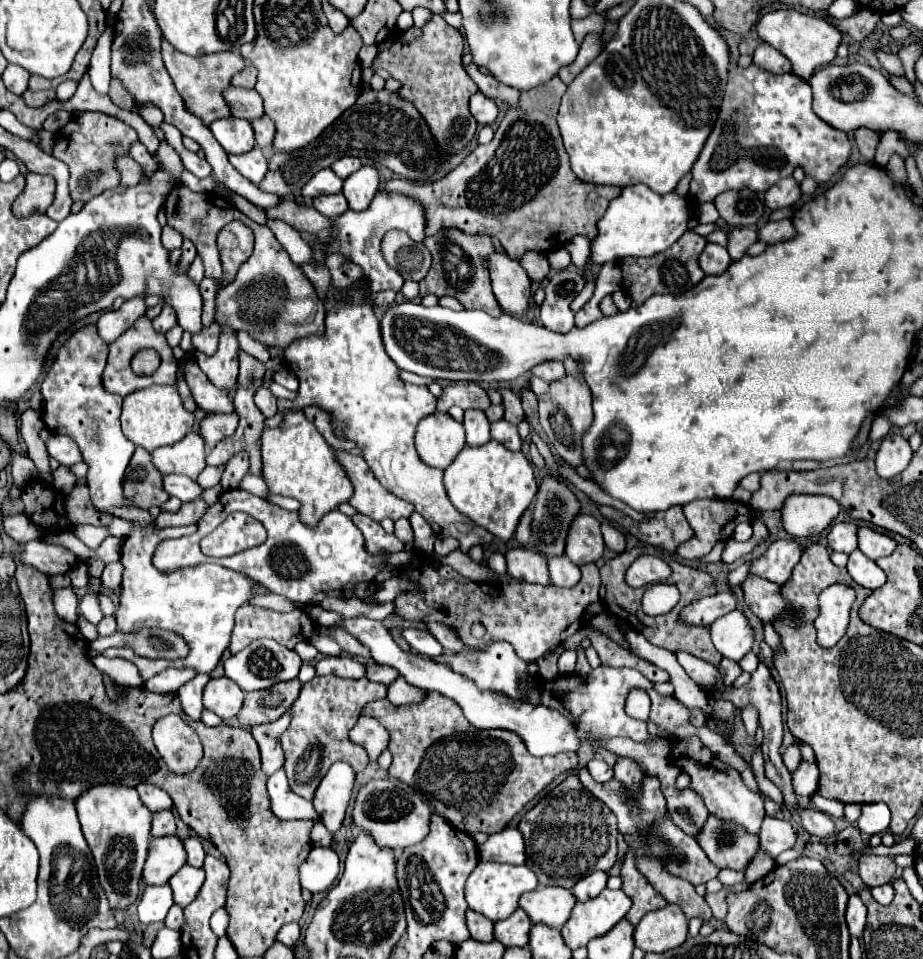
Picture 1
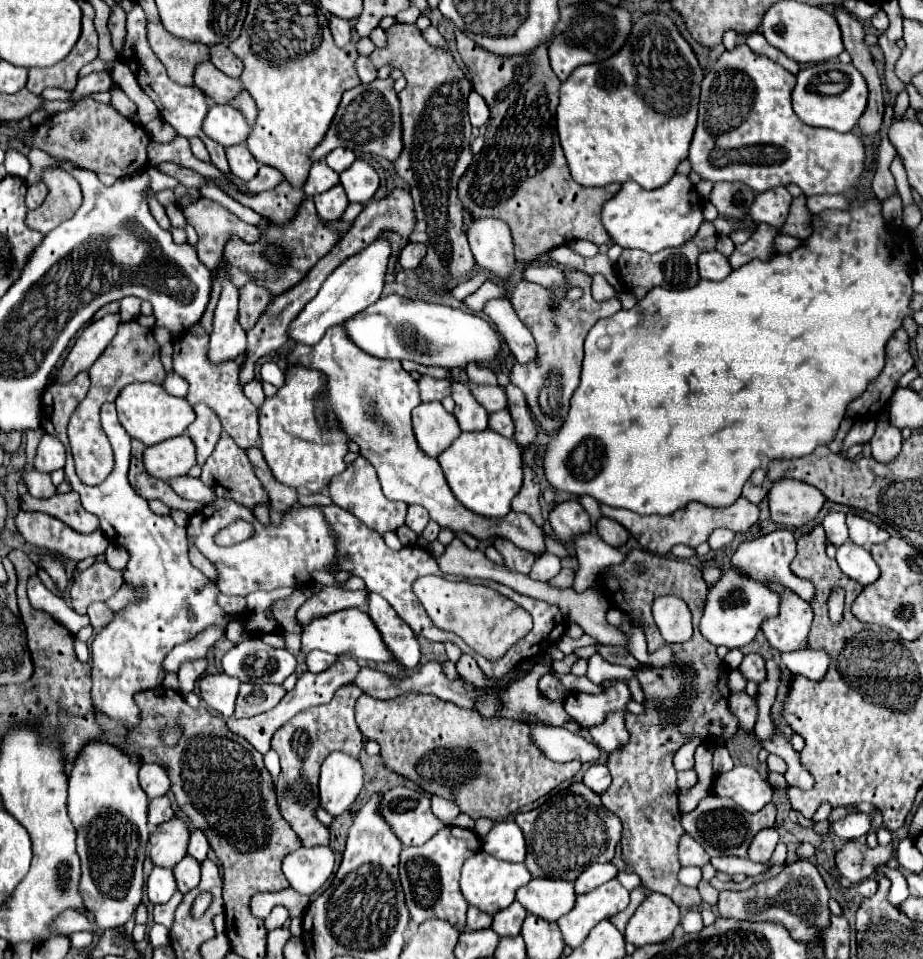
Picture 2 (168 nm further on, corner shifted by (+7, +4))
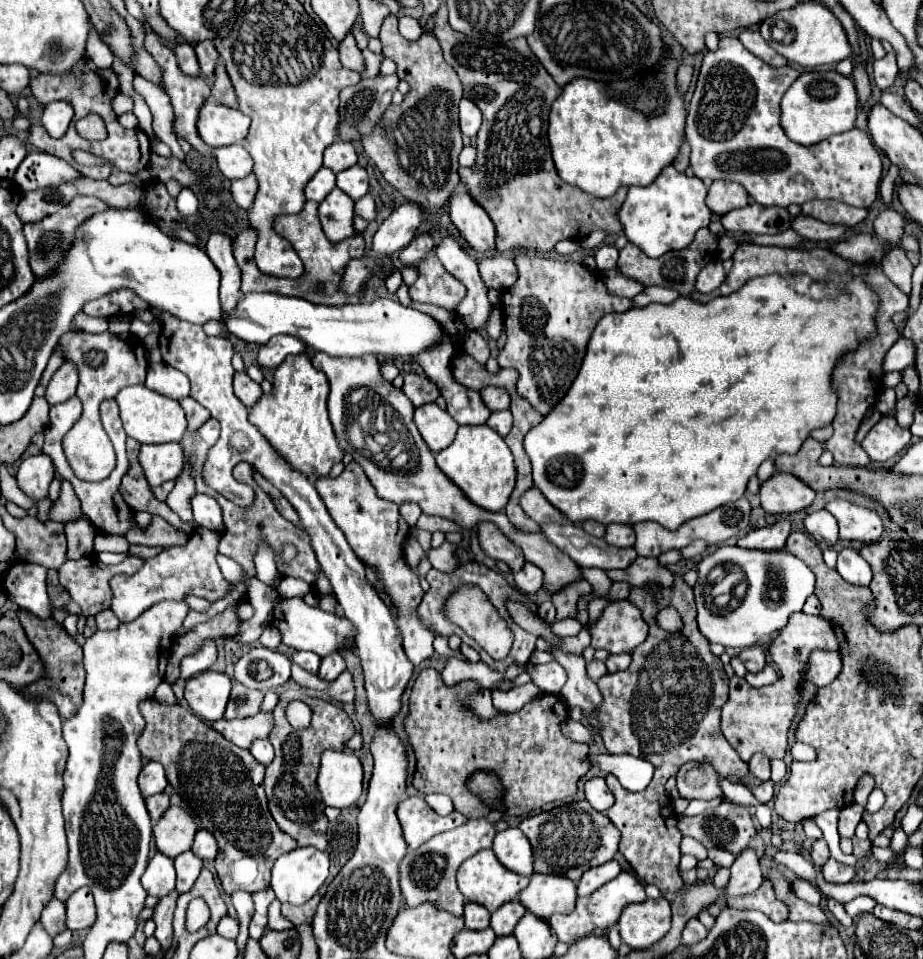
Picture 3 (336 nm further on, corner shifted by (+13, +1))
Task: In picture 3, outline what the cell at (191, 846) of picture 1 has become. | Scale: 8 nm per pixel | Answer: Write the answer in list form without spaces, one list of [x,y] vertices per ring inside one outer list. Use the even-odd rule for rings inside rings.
[[[199,830],[197,836],[195,836],[195,842],[193,842],[193,848],[191,848],[199,858],[203,860],[215,860],[219,848],[217,848],[217,840],[211,832],[205,832],[205,830]]]

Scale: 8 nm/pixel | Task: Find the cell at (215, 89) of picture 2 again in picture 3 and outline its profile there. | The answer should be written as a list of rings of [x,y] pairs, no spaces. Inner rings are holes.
[[[179,42],[173,52],[175,52],[175,56],[177,56],[179,68],[181,68],[185,74],[189,74],[189,76],[197,76],[197,74],[199,74],[199,64],[197,64],[193,46],[189,46],[189,44],[185,44],[185,42]]]

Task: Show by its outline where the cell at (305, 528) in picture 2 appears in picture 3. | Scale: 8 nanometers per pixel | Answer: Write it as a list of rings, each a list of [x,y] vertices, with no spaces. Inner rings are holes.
[[[197,528],[197,532],[189,538],[185,548],[173,546],[169,550],[163,550],[159,556],[145,560],[145,568],[137,572],[135,576],[115,576],[111,578],[111,590],[113,590],[113,604],[111,610],[121,622],[131,622],[141,612],[151,608],[153,604],[159,604],[161,600],[183,600],[189,594],[207,598],[207,600],[219,600],[229,590],[227,580],[223,578],[215,554],[217,544],[221,540],[219,532]]]

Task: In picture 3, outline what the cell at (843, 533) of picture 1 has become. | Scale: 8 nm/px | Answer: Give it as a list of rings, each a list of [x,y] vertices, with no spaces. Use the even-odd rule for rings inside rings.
[[[817,510],[817,512],[809,514],[809,516],[805,516],[803,524],[805,524],[805,530],[813,536],[813,540],[817,544],[833,546],[839,540],[837,520],[833,516],[829,516],[827,510]]]

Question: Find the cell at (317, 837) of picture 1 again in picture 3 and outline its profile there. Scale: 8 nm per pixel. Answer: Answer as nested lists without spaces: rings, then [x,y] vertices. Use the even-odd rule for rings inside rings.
[[[289,686],[279,692],[279,702],[273,710],[275,726],[269,734],[269,740],[275,748],[275,758],[269,766],[265,766],[265,794],[269,800],[269,810],[277,822],[277,826],[297,840],[299,846],[315,846],[317,850],[325,850],[327,846],[327,816],[325,804],[317,790],[317,772],[319,772],[319,758],[325,750],[345,750],[345,740],[349,740],[355,732],[353,722],[349,716],[335,704],[325,702],[321,698],[301,696],[295,686]],[[293,700],[303,700],[313,710],[311,726],[305,730],[295,730],[285,720],[285,706]]]

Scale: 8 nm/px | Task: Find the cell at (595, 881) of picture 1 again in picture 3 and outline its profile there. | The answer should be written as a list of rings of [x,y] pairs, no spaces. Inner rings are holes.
[[[609,860],[597,868],[589,868],[589,872],[585,872],[577,884],[577,892],[579,896],[589,896],[593,894],[597,888],[601,888],[603,884],[607,884],[609,880],[613,880],[617,874],[621,872],[621,866],[617,864],[617,860]]]

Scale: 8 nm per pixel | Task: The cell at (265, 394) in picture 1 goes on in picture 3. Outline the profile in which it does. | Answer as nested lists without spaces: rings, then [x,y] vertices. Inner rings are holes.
[[[235,372],[235,380],[233,380],[233,388],[235,388],[235,394],[239,396],[239,400],[251,408],[259,396],[263,394],[261,392],[261,386],[257,382],[253,382],[245,372]]]

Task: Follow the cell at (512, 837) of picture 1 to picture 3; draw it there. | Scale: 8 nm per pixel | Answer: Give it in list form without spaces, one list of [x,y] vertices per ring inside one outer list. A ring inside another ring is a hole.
[[[519,828],[497,832],[493,842],[493,852],[505,868],[521,876],[533,874],[533,850],[529,840],[521,834]]]

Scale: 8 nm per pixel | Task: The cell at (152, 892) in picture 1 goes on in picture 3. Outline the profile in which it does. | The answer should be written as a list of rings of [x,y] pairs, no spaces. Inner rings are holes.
[[[157,852],[151,860],[149,866],[141,878],[143,888],[147,890],[147,894],[163,898],[169,892],[175,890],[175,868],[173,868],[173,858],[163,856],[161,852]]]

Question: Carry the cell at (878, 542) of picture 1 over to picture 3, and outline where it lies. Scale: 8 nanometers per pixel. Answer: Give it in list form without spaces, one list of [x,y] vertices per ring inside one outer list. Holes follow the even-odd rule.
[[[831,500],[825,506],[839,524],[839,536],[843,540],[877,542],[883,534],[883,520],[875,510],[851,504],[847,500]]]

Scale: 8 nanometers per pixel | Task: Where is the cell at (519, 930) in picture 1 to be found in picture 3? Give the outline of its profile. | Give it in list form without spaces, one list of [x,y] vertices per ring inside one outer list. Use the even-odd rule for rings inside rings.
[[[511,900],[491,914],[491,928],[495,930],[497,936],[513,934],[515,924],[521,920],[521,916],[525,912],[527,912],[527,908],[519,900]]]

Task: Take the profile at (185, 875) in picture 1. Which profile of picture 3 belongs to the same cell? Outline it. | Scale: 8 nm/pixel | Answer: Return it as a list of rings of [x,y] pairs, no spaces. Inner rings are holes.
[[[187,850],[175,858],[175,870],[177,870],[177,888],[175,890],[179,894],[183,894],[183,892],[191,890],[197,876],[201,874],[203,860],[197,854],[193,854],[191,850]]]

